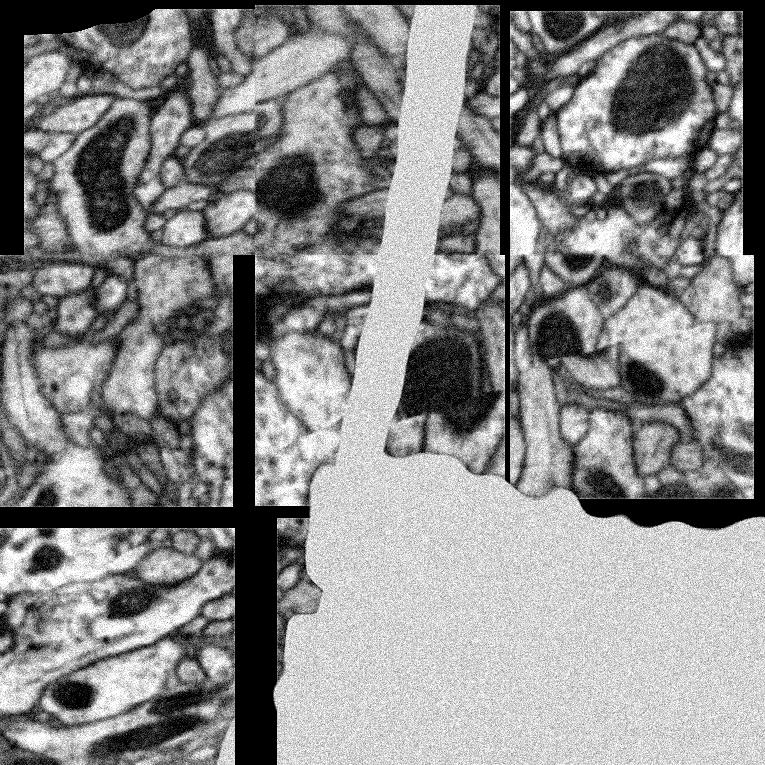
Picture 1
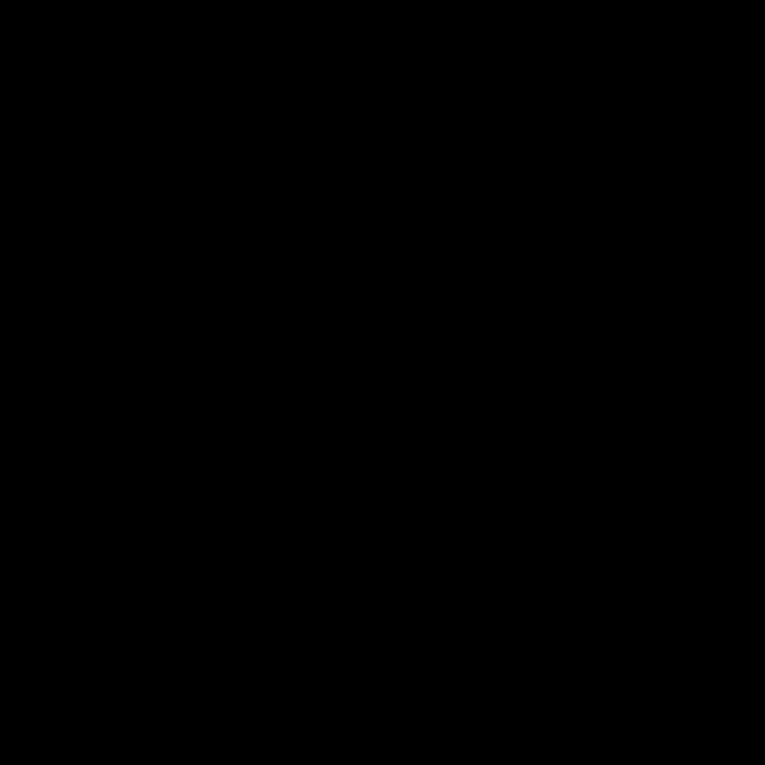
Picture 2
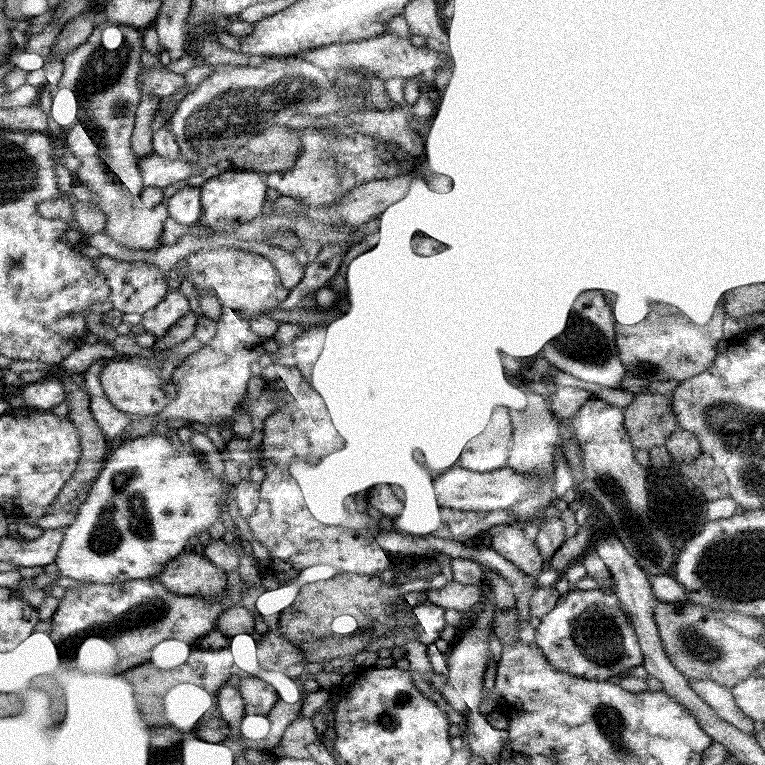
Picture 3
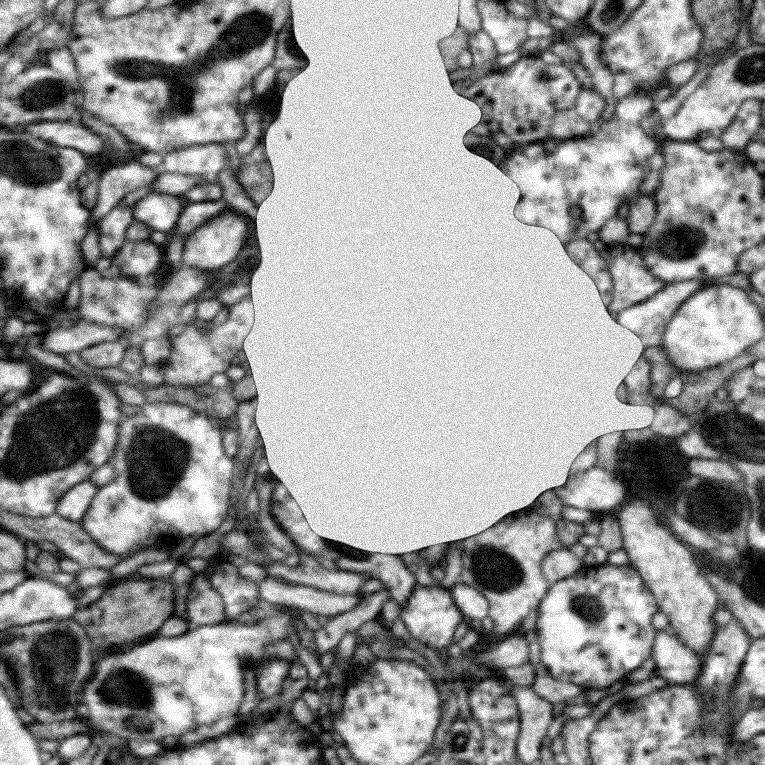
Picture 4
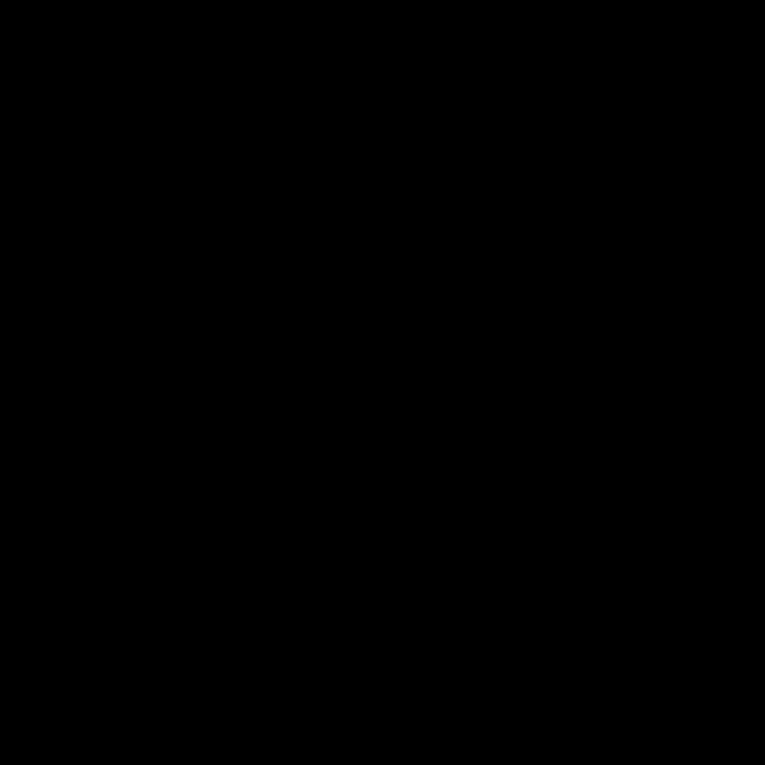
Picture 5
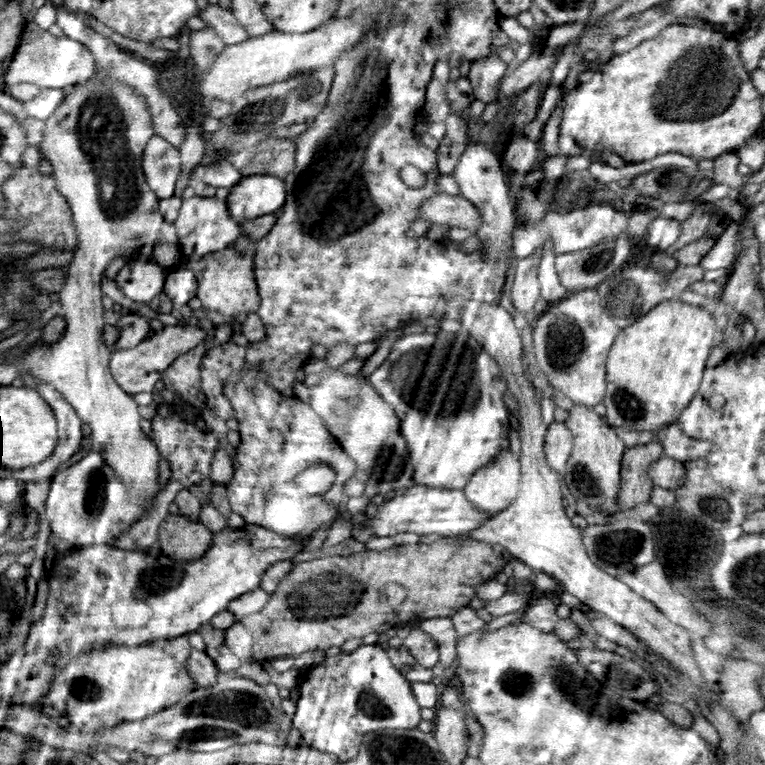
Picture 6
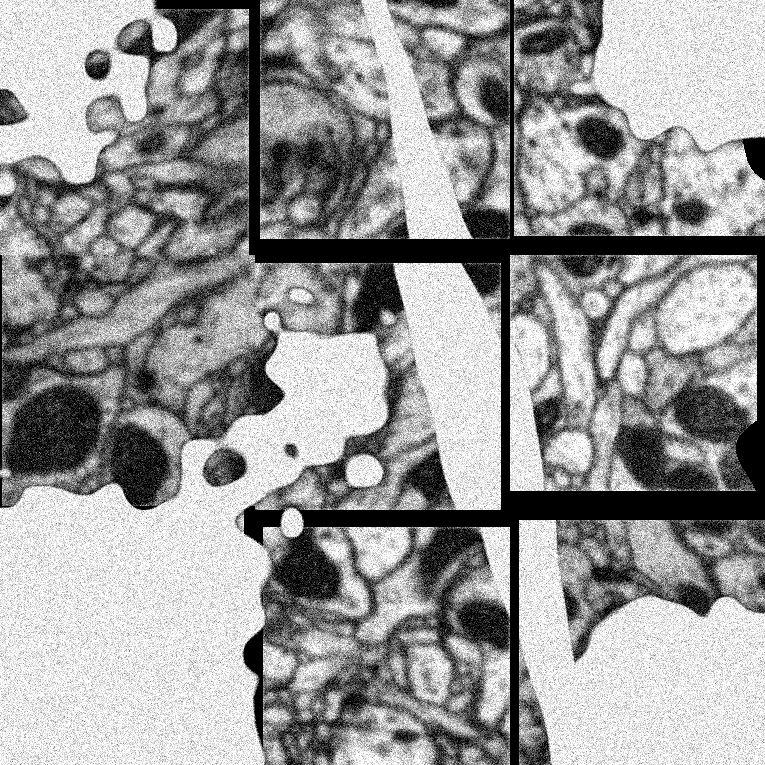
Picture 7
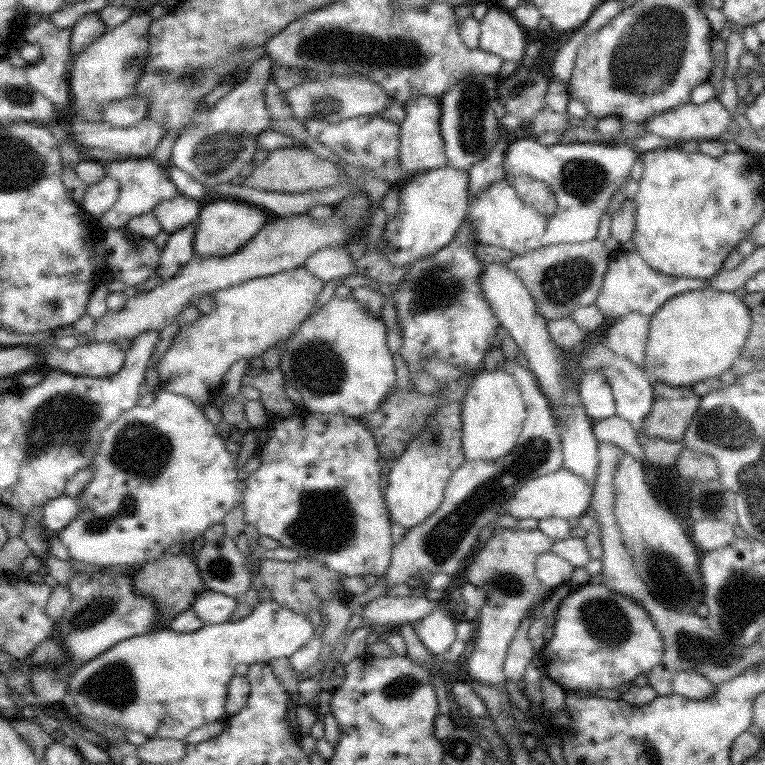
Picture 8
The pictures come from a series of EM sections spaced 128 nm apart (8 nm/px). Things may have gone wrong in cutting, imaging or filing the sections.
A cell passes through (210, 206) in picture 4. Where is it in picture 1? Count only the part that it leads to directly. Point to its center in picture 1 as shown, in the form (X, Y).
(75, 314)

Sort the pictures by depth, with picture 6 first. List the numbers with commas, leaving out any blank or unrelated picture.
6, 1, 3, 8, 7, 4

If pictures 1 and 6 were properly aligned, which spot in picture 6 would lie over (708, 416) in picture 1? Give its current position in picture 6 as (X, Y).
(694, 433)

